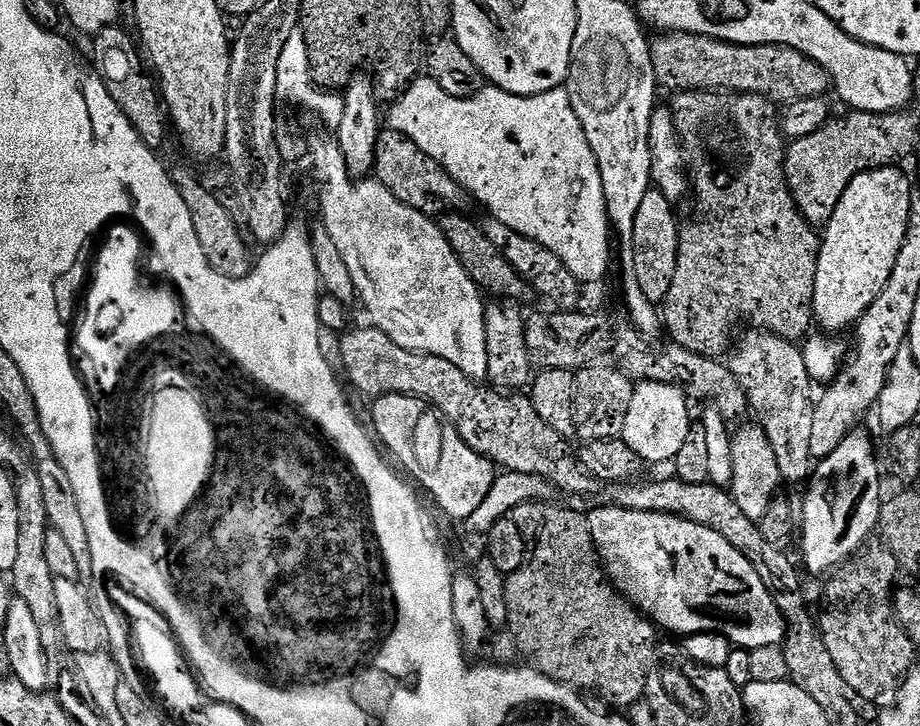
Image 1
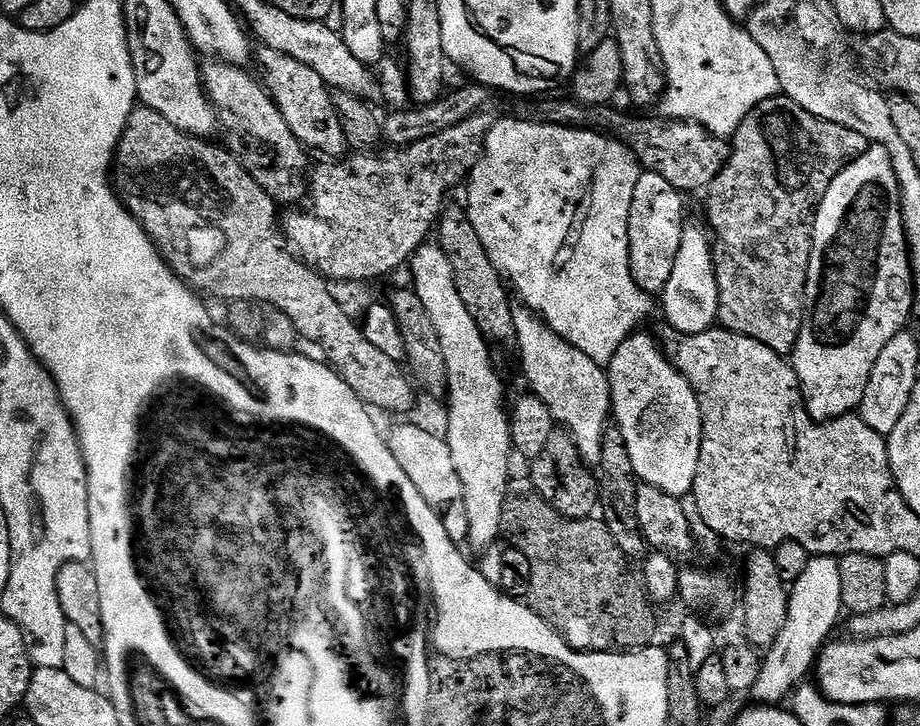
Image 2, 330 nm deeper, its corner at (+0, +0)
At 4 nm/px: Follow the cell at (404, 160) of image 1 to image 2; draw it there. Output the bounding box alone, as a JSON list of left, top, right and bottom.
[258,47,348,158]

